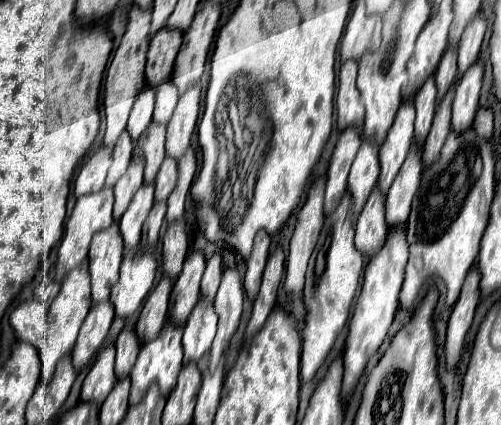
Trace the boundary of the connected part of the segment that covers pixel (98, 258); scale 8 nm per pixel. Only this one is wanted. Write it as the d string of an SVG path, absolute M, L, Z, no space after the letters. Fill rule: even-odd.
M117 222L111 228L99 232L89 250L89 274L91 274L91 304L109 300L111 286L119 280L119 266L123 258L123 240L119 236Z

